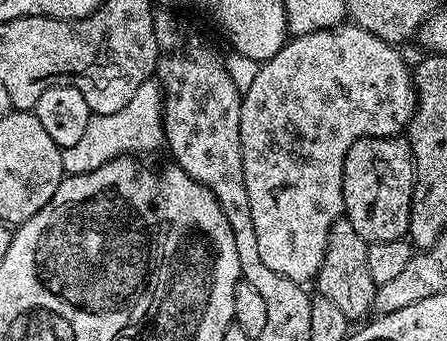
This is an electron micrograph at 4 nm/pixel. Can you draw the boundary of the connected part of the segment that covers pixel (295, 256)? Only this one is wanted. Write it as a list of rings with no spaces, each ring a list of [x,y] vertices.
[[[344,23],[338,28],[326,28],[324,32],[314,32],[308,36],[297,36],[288,39],[283,49],[272,60],[266,61],[260,67],[253,86],[241,96],[241,150],[243,151],[243,173],[245,174],[245,190],[249,194],[249,206],[253,214],[253,226],[257,230],[257,250],[261,250],[261,262],[269,266],[277,274],[290,280],[300,282],[314,281],[319,274],[319,267],[323,264],[323,255],[327,249],[327,239],[335,221],[344,215],[343,206],[343,163],[345,154],[353,142],[366,136],[398,136],[411,123],[415,114],[417,97],[409,64],[399,57],[400,49],[377,38],[369,30],[358,28],[356,24]]]

